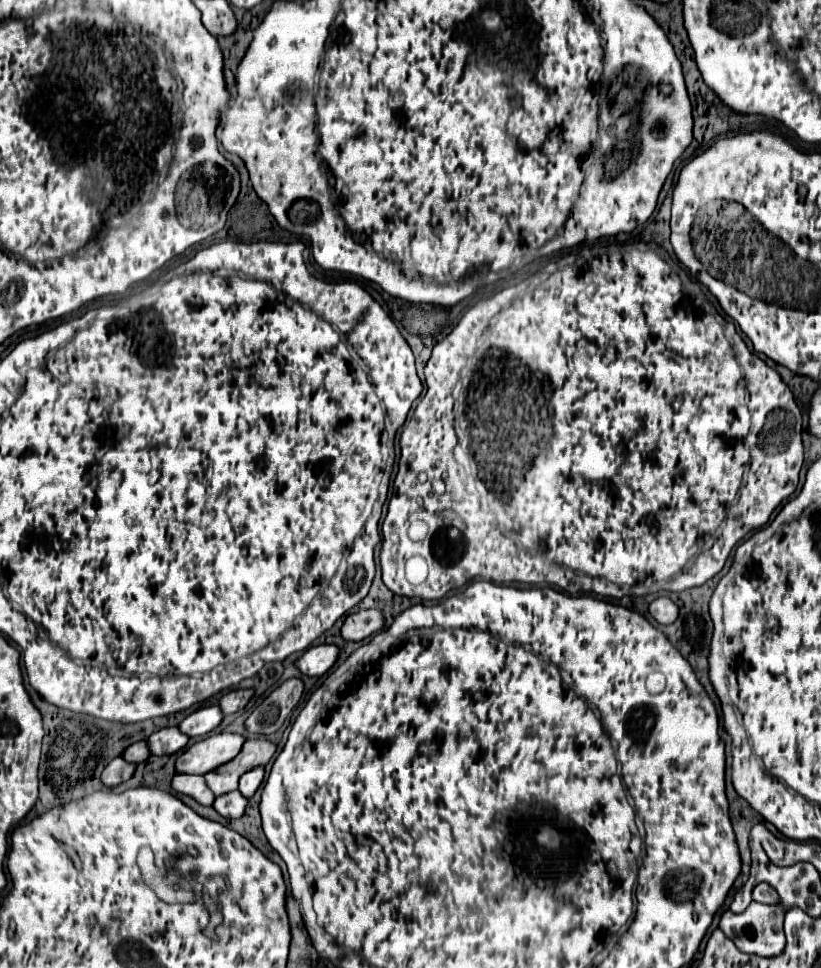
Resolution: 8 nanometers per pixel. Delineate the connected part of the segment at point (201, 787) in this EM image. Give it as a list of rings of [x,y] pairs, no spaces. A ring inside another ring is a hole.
[[[174,775],[172,787],[178,793],[194,797],[202,805],[212,805],[214,803],[214,793],[206,787],[206,781],[202,775]]]

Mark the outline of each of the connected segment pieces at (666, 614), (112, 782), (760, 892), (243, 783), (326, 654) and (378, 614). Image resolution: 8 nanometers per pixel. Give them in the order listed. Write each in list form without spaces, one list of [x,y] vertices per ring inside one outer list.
[[[658,597],[650,603],[650,615],[660,623],[660,625],[670,625],[678,617],[678,607],[668,599],[668,597]]]
[[[116,757],[102,771],[102,783],[106,787],[116,787],[116,785],[128,781],[134,775],[134,769],[136,769],[136,763],[128,763],[122,757]]]
[[[758,883],[754,889],[752,889],[752,895],[750,895],[750,901],[762,901],[762,903],[768,903],[768,905],[776,905],[780,901],[776,889],[768,883]]]
[[[254,767],[252,771],[244,773],[240,777],[240,793],[250,799],[256,793],[256,789],[260,787],[262,779],[264,779],[264,767]]]
[[[316,645],[316,647],[310,647],[308,651],[304,651],[304,655],[296,661],[296,667],[304,675],[320,677],[328,669],[332,669],[338,655],[340,655],[340,649],[336,645]]]
[[[364,609],[348,615],[342,625],[342,637],[348,641],[364,641],[366,637],[382,631],[384,613],[380,609]]]

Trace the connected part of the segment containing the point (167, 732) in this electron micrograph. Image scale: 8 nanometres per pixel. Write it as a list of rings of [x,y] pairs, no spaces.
[[[166,727],[152,733],[146,741],[150,745],[152,755],[174,755],[188,745],[190,737],[186,737],[178,727]]]

